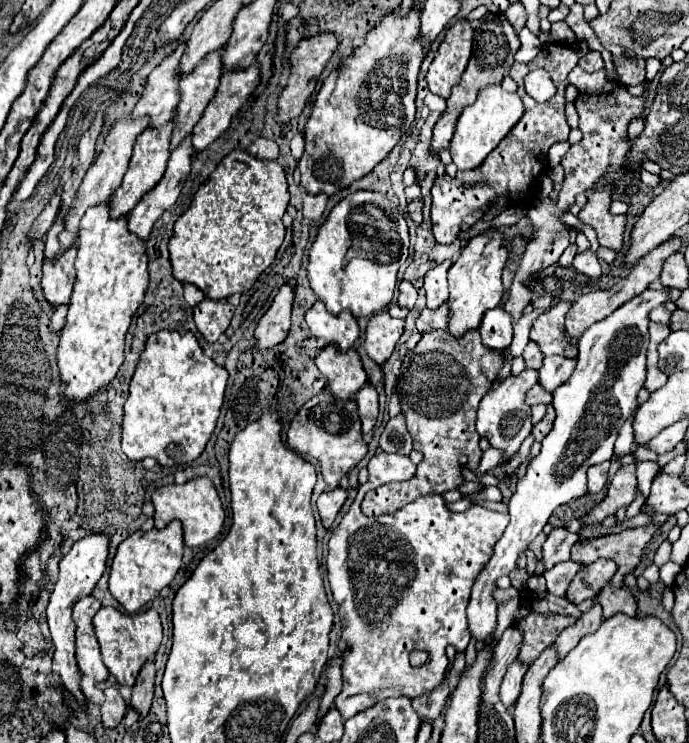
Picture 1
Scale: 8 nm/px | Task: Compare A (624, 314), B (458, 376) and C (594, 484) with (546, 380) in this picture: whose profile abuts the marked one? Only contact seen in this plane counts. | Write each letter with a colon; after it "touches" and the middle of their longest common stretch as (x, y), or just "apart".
A: touches (568, 377)
B: apart
C: apart

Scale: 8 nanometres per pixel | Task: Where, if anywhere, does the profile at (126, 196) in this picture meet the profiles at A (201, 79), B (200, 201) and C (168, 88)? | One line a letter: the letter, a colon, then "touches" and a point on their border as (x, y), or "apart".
A: touches (171, 135)
B: apart
C: touches (158, 127)

